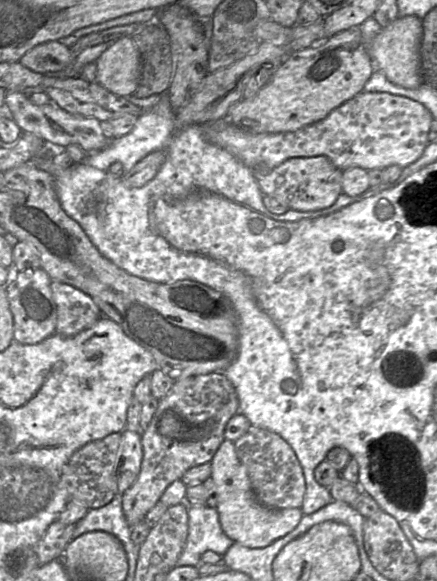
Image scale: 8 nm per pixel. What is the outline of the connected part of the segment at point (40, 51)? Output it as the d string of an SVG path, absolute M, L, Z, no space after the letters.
M59 40L47 41L27 51L19 62L28 69L46 74L67 68L75 55L69 47Z

